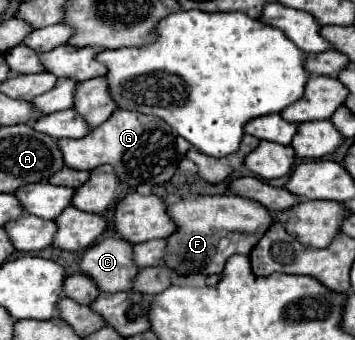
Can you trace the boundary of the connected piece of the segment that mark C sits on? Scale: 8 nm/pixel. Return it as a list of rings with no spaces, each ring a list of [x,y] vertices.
[[[101,239],[95,245],[87,247],[79,257],[79,269],[81,273],[89,275],[95,281],[95,285],[105,293],[131,289],[131,281],[139,271],[131,257],[131,245],[123,239]]]

